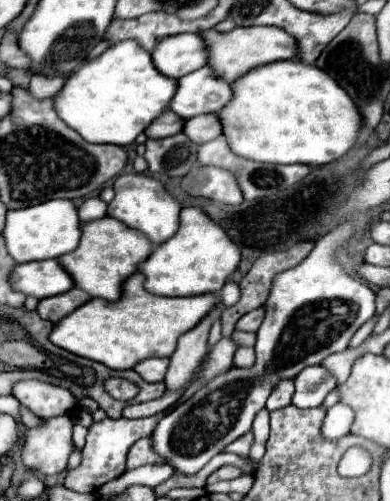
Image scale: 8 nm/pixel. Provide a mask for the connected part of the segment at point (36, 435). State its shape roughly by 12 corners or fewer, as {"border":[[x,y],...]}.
{"border":[[70,416],[22,426],[22,464],[60,474],[74,450]]}

